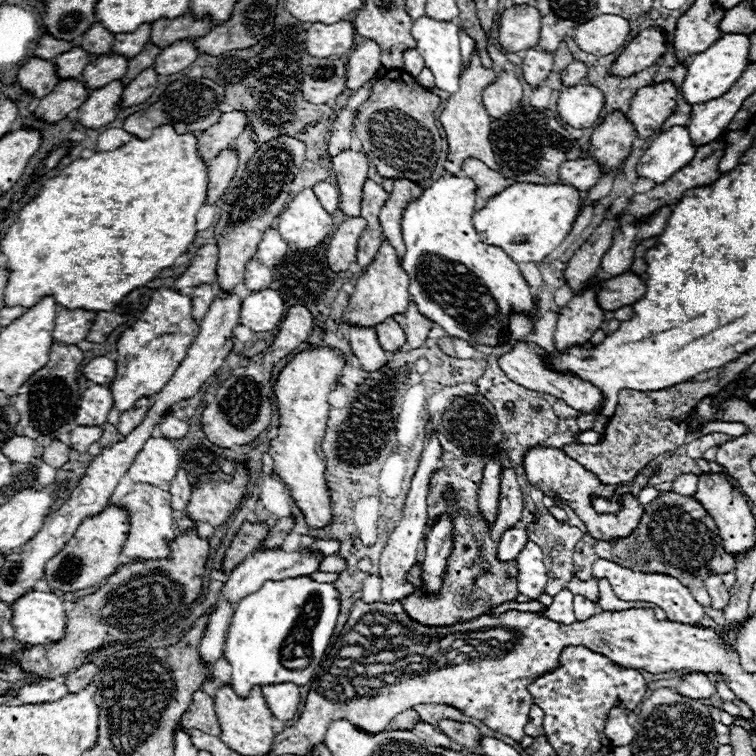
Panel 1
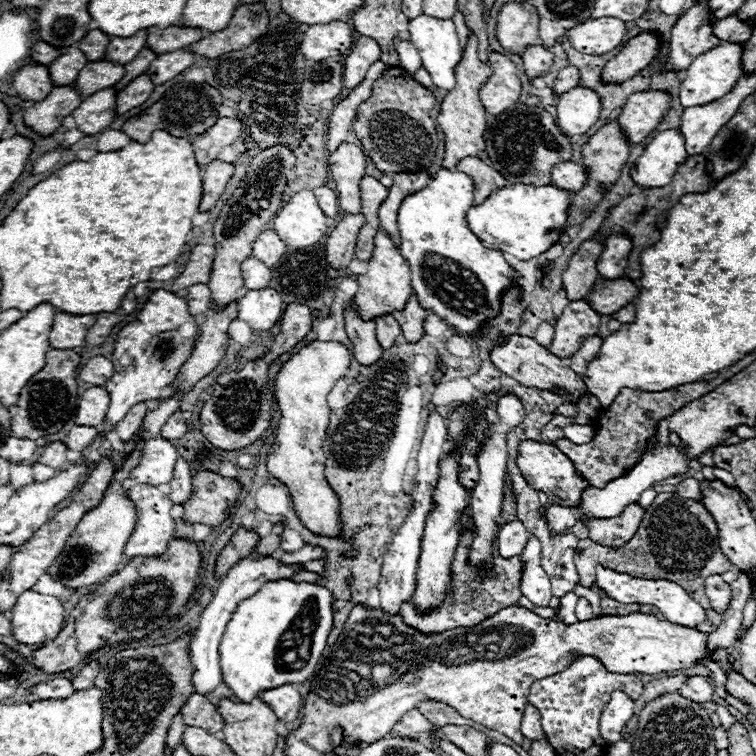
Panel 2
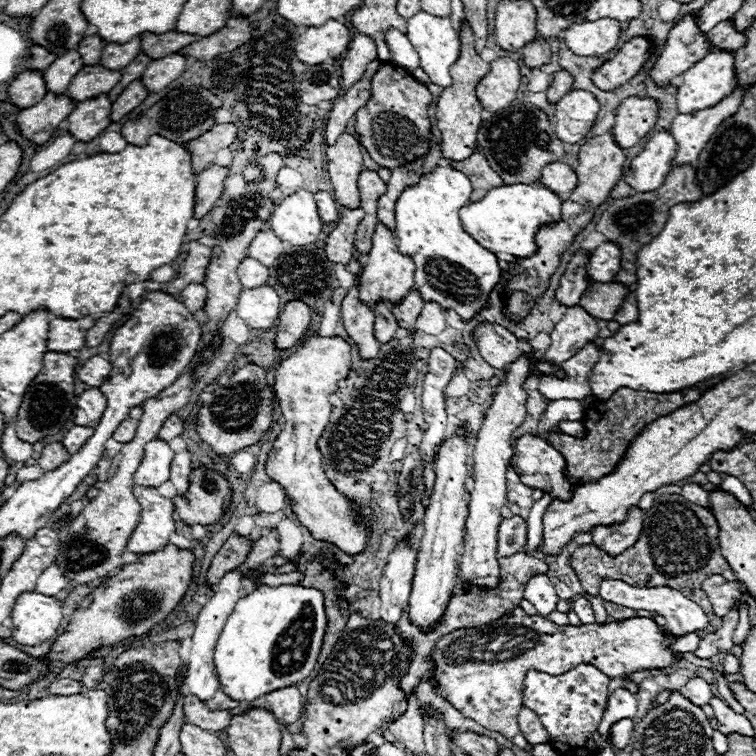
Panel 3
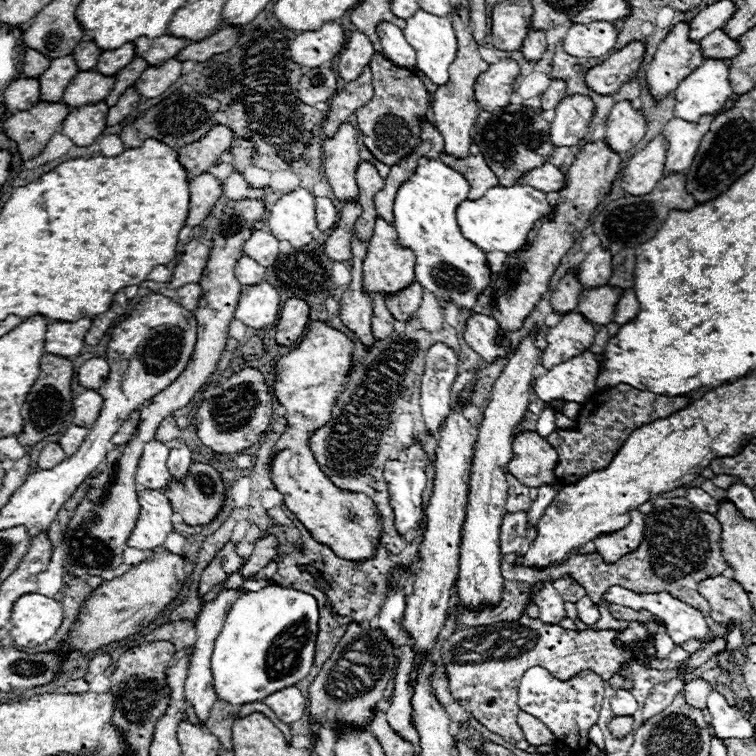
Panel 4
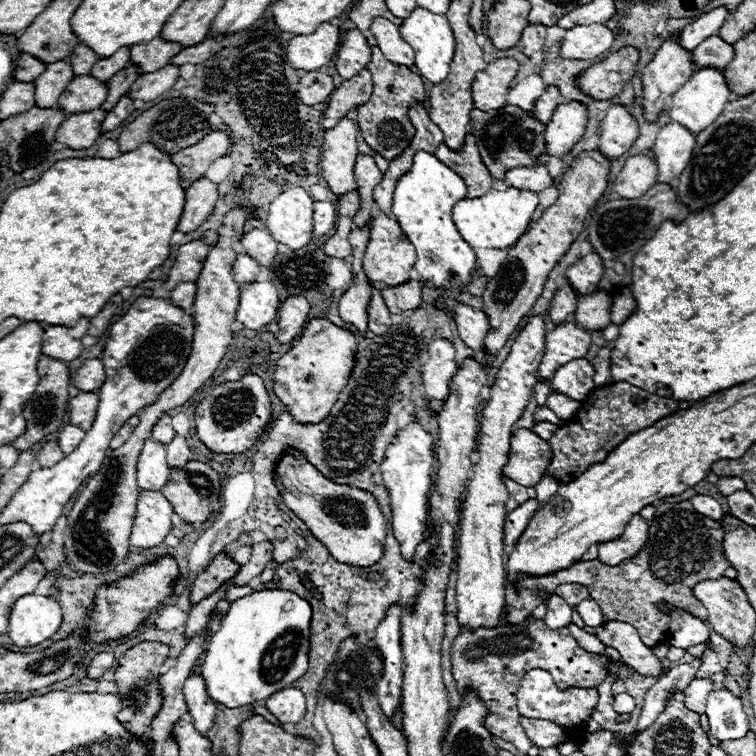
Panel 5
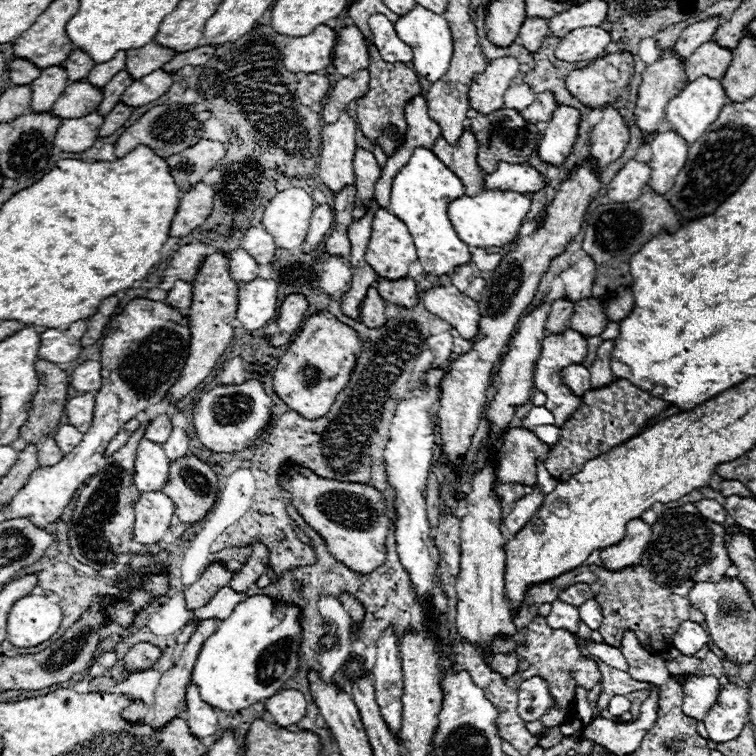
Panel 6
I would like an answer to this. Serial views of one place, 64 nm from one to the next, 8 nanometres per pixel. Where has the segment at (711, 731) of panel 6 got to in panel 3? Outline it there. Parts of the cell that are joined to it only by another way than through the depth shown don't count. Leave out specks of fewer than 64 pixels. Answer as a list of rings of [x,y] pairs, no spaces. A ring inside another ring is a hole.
[[[712,696],[708,702],[714,708],[714,718],[718,722],[718,728],[724,736],[730,734],[744,734],[744,736],[754,736],[754,728],[748,722],[748,718],[744,714],[734,712],[730,706],[726,706],[726,702],[718,696]]]

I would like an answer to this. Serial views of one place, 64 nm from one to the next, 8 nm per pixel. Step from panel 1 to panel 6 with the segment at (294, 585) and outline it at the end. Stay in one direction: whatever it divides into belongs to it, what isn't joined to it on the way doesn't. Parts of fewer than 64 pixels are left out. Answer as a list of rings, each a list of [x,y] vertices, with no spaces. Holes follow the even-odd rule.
[[[250,596],[246,602],[236,604],[232,614],[208,636],[208,642],[204,642],[196,658],[192,682],[198,686],[200,698],[214,710],[242,710],[276,694],[298,670],[298,646],[302,640],[298,614],[300,610],[296,606],[276,606],[268,596]]]

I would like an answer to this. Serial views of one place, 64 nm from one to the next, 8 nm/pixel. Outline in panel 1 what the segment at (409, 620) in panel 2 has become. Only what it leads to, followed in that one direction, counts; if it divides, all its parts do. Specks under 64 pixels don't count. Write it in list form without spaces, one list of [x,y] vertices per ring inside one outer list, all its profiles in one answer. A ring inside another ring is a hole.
[[[482,394],[456,398],[452,402],[452,406],[442,416],[442,424],[438,426],[438,438],[440,438],[440,444],[442,444],[442,450],[444,450],[444,458],[442,458],[444,468],[432,474],[432,488],[430,488],[430,494],[428,494],[428,518],[436,520],[442,512],[450,512],[454,516],[454,548],[452,548],[452,554],[448,558],[446,578],[444,578],[444,584],[442,584],[442,592],[438,596],[426,598],[418,592],[418,588],[420,588],[420,564],[416,564],[408,574],[408,580],[414,582],[416,592],[412,596],[404,598],[402,608],[414,622],[418,622],[422,626],[452,626],[456,622],[468,622],[472,618],[478,618],[478,616],[486,614],[486,610],[490,610],[490,608],[498,608],[504,602],[514,602],[516,596],[518,596],[518,586],[516,586],[518,564],[516,562],[500,562],[496,558],[496,541],[499,541],[502,533],[512,526],[516,526],[516,520],[520,522],[522,508],[524,508],[516,474],[512,474],[514,470],[504,468],[504,472],[502,472],[502,478],[500,478],[500,508],[498,508],[498,518],[492,526],[488,526],[484,522],[484,518],[482,518],[482,514],[476,506],[476,494],[478,494],[478,488],[480,488],[480,482],[482,482],[484,462],[488,460],[488,456],[492,452],[492,446],[500,444],[504,440],[492,404]]]

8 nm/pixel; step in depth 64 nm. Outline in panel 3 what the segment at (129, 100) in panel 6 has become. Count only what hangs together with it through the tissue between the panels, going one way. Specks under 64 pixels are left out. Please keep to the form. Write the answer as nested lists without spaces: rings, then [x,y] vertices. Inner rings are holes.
[[[170,54],[168,58],[152,60],[140,78],[148,94],[156,94],[170,82],[174,82],[178,76],[182,76],[184,70],[186,70],[186,58],[180,54]]]

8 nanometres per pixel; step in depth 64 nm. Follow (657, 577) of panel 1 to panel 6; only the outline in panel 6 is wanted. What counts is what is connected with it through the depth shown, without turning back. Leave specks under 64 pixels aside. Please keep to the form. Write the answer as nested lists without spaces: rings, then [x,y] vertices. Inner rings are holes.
[[[684,622],[684,626],[678,628],[678,632],[672,638],[672,644],[676,650],[680,650],[682,656],[694,656],[702,646],[706,646],[710,640],[708,632],[696,624],[696,622]]]

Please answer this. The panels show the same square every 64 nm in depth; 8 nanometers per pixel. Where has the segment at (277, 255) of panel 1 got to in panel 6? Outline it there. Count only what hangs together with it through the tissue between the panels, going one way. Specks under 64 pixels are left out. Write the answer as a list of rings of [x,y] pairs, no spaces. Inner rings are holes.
[[[248,228],[240,246],[248,250],[248,254],[252,254],[258,264],[270,264],[276,252],[276,244],[264,228]]]

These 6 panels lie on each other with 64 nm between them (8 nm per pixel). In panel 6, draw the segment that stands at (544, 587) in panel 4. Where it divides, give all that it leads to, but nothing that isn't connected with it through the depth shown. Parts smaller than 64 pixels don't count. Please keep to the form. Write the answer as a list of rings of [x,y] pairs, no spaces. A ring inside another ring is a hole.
[[[552,602],[552,612],[546,616],[548,626],[552,628],[566,628],[570,632],[578,632],[578,622],[580,622],[580,612],[576,606],[570,606],[566,602]]]

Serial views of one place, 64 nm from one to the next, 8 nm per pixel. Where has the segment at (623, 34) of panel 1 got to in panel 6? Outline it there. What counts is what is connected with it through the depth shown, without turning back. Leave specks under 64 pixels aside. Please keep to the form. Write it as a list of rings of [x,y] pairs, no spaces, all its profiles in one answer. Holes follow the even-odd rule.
[[[598,26],[576,28],[560,38],[554,56],[566,62],[596,58],[610,44],[610,34]]]

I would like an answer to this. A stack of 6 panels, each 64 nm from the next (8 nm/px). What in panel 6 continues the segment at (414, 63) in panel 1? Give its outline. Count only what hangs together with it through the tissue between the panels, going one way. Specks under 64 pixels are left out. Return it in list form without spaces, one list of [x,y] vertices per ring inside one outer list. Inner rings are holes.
[[[372,14],[370,30],[374,34],[372,42],[386,62],[392,62],[392,64],[394,62],[404,62],[404,64],[412,62],[412,48],[396,36],[394,24],[384,14]]]

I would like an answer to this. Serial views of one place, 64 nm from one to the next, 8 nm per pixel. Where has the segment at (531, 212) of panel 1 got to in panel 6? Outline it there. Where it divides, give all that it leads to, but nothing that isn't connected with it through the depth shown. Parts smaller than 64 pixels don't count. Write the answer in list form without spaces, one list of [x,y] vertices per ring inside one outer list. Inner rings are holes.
[[[486,190],[484,194],[476,196],[464,196],[452,200],[448,204],[448,218],[460,234],[460,240],[468,248],[476,246],[504,246],[518,234],[518,228],[522,224],[522,218],[526,216],[530,208],[530,198],[520,192],[504,192],[504,190]]]

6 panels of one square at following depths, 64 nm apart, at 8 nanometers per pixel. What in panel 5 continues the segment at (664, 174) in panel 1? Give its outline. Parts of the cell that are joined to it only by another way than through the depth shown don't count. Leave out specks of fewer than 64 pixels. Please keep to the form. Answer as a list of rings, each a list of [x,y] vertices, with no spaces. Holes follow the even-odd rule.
[[[632,156],[626,160],[624,168],[616,176],[612,184],[612,192],[616,192],[620,198],[640,198],[646,194],[648,188],[656,184],[656,160],[646,156]]]

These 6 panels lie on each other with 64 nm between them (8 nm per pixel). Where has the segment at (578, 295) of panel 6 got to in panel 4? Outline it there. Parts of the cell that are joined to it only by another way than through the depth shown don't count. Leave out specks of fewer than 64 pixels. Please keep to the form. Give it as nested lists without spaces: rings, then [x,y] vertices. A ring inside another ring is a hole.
[[[600,246],[594,248],[586,256],[586,260],[578,266],[578,272],[576,272],[576,278],[582,284],[582,288],[596,288],[606,284],[612,272],[610,260],[612,260],[610,252],[604,252]]]

